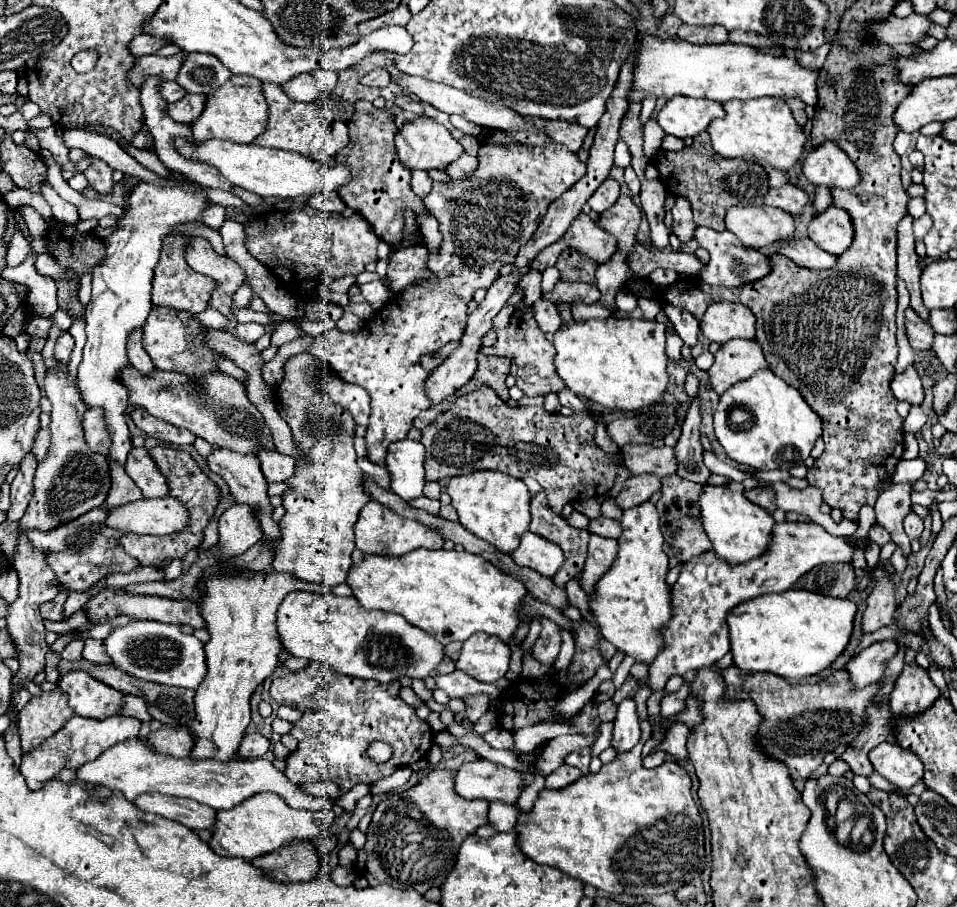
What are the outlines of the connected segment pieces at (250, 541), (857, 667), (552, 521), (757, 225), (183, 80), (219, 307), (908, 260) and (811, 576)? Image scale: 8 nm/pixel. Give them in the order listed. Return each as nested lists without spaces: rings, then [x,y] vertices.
[[[236,503],[218,521],[220,551],[226,557],[236,557],[262,539],[258,509],[246,503]]]
[[[880,641],[862,649],[856,657],[852,657],[846,665],[850,675],[852,689],[864,689],[876,681],[880,681],[886,663],[896,655],[896,641]]]
[[[540,491],[536,497],[532,497],[532,521],[530,521],[530,531],[556,543],[562,553],[564,553],[564,563],[552,577],[556,587],[564,587],[566,581],[576,577],[586,561],[586,551],[588,551],[588,537],[590,533],[586,529],[574,529],[570,527],[564,517],[552,513],[548,509],[544,491]]]
[[[728,207],[726,209],[726,229],[730,229],[744,245],[752,249],[762,249],[778,241],[788,241],[794,237],[794,219],[776,207]]]
[[[186,53],[176,75],[176,83],[186,89],[186,93],[210,95],[230,77],[230,69],[224,67],[218,57],[212,57],[208,53]]]
[[[190,237],[186,245],[186,263],[194,271],[208,275],[216,281],[216,289],[210,297],[208,307],[230,317],[232,315],[232,295],[238,291],[238,287],[246,279],[242,267],[228,257],[216,255],[208,239],[204,237]]]
[[[906,215],[898,223],[898,277],[906,283],[906,289],[910,291],[910,307],[918,313],[922,321],[928,323],[930,311],[924,307],[920,297],[920,267],[918,267],[918,255],[914,251],[914,235],[912,235],[912,217]]]
[[[850,563],[820,565],[808,571],[804,577],[800,577],[800,581],[796,581],[794,585],[794,589],[806,589],[830,597],[846,597],[854,587],[856,587],[856,575]]]

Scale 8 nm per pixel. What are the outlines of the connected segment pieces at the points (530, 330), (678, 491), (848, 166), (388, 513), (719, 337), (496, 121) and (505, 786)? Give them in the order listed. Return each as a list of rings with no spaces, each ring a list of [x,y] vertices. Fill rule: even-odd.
[[[518,309],[512,319],[510,325],[502,331],[496,331],[498,341],[492,347],[482,347],[484,355],[494,355],[494,357],[508,357],[512,361],[510,367],[510,375],[516,377],[516,387],[520,387],[524,391],[524,395],[528,397],[538,397],[538,395],[548,395],[548,393],[560,393],[566,385],[564,381],[560,381],[556,367],[554,367],[554,351],[552,343],[546,341],[544,333],[540,331],[538,323],[534,321],[532,309]]]
[[[668,475],[662,479],[660,499],[656,503],[658,515],[660,515],[660,527],[664,535],[664,553],[670,557],[676,557],[678,561],[690,561],[692,557],[698,557],[700,553],[708,551],[712,547],[712,541],[708,541],[702,525],[700,525],[700,507],[698,507],[698,495],[702,485],[684,481],[682,477]]]
[[[832,141],[822,143],[810,151],[802,163],[802,171],[814,185],[850,189],[860,181],[856,165],[848,161],[848,155]]]
[[[368,501],[362,509],[360,509],[360,517],[354,525],[354,533],[356,533],[356,547],[362,553],[376,553],[376,555],[404,555],[412,549],[442,549],[444,539],[440,533],[436,533],[436,529],[430,529],[428,525],[410,519],[410,517],[402,517],[396,511],[380,505],[378,501]]]
[[[710,303],[700,321],[700,331],[714,343],[724,343],[734,337],[754,339],[756,319],[740,303]]]
[[[402,75],[398,79],[392,79],[404,93],[408,95],[414,95],[418,97],[422,103],[428,103],[432,107],[436,107],[438,111],[444,111],[448,115],[462,115],[464,119],[480,125],[480,127],[488,127],[488,129],[532,129],[532,125],[528,125],[516,111],[504,107],[504,105],[498,105],[498,103],[490,103],[490,101],[484,101],[484,99],[478,99],[478,97],[472,97],[460,89],[452,89],[448,85],[442,85],[442,83],[434,83],[434,81],[426,81],[422,77],[412,77],[412,75]]]
[[[486,759],[464,763],[456,773],[456,793],[464,799],[516,803],[524,789],[524,775]]]

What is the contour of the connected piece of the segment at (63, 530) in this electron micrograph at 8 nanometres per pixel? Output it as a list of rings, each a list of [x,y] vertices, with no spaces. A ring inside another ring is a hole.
[[[100,507],[92,513],[86,513],[84,517],[78,517],[68,525],[60,525],[60,529],[54,529],[52,533],[26,533],[26,537],[32,537],[34,545],[40,545],[40,549],[48,553],[48,565],[52,567],[64,589],[84,591],[98,583],[112,569],[116,569],[116,573],[128,573],[134,567],[138,567],[138,561],[126,557],[126,553],[116,545],[116,541],[124,533],[108,529],[108,525],[104,525],[104,517],[106,511]]]

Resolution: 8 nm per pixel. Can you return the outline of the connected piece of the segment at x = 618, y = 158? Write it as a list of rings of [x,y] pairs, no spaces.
[[[620,138],[616,145],[616,155],[614,155],[614,167],[626,169],[630,165],[630,152],[627,145]]]

